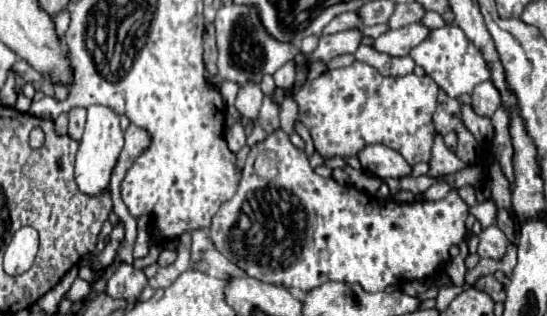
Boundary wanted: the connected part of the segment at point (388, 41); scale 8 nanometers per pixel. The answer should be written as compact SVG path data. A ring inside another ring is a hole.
M412 23L404 29L394 29L388 31L384 35L380 35L374 41L374 49L394 55L394 57L404 57L410 53L412 47L416 47L420 41L424 41L424 37L428 37L430 29L422 23Z

